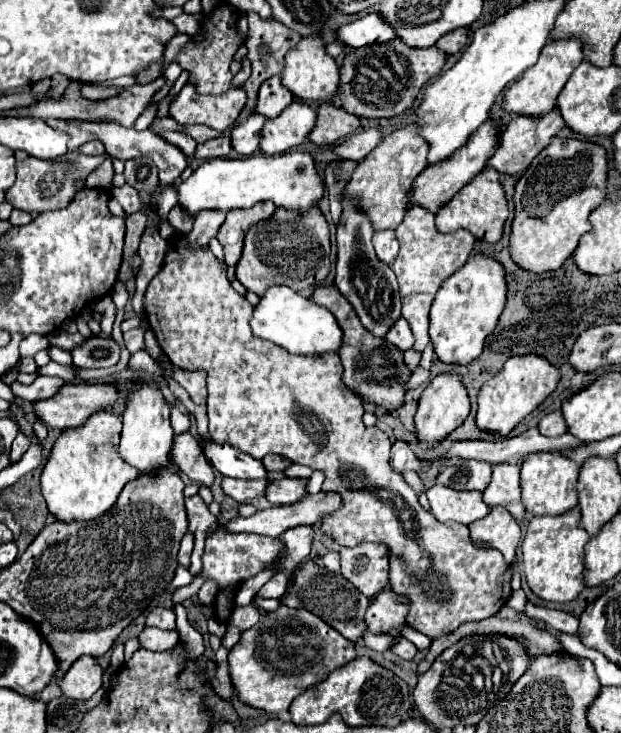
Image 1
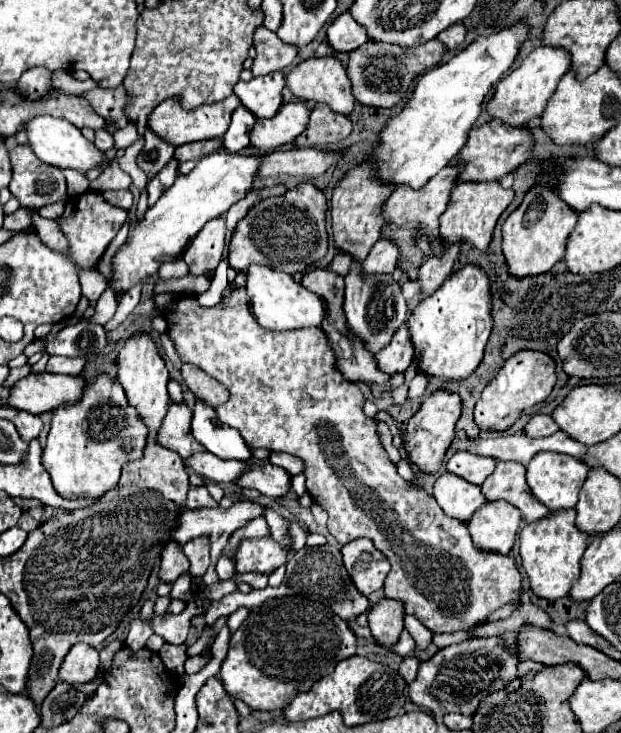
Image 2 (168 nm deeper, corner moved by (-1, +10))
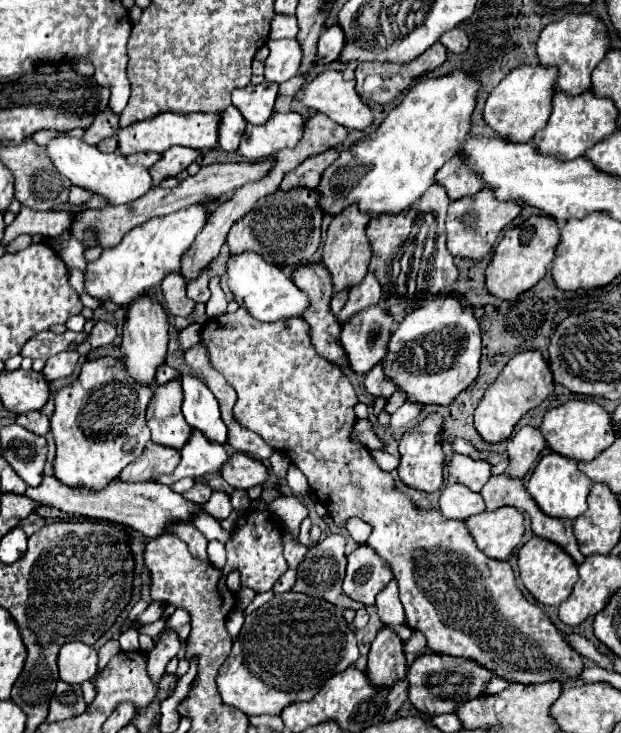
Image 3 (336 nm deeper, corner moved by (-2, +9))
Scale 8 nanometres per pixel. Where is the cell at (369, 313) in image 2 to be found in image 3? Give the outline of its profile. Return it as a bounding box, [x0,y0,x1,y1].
[340,305,394,375]

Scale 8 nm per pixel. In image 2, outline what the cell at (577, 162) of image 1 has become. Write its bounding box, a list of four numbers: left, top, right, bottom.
[503,182,577,278]

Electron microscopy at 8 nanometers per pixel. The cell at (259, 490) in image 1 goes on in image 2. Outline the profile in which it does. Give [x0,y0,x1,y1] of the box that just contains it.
[185,452,245,482]

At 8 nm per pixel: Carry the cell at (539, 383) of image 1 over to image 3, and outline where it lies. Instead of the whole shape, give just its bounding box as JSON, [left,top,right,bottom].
[474,351,554,443]

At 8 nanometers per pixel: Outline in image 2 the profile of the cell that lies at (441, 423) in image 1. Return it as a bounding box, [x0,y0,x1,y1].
[403,390,461,474]

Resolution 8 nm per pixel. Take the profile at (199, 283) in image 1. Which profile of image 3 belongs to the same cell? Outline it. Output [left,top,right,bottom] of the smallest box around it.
[200,307,584,685]

